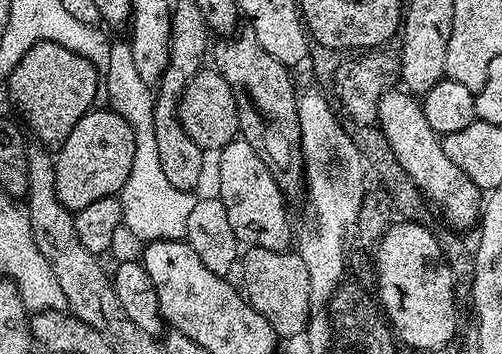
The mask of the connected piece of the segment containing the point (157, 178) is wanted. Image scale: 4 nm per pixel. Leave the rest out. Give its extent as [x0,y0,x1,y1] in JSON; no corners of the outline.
[102,43,197,242]

